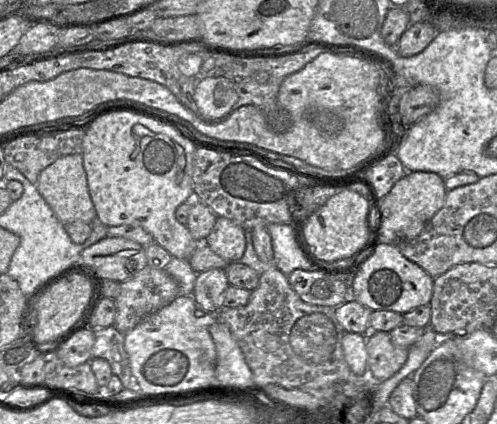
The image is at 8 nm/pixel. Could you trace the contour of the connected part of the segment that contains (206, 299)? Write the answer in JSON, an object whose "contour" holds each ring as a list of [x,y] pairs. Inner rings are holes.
{"contour":[[[210,269],[196,275],[192,297],[202,312],[216,313],[221,308],[221,297],[229,287],[224,269]]]}

